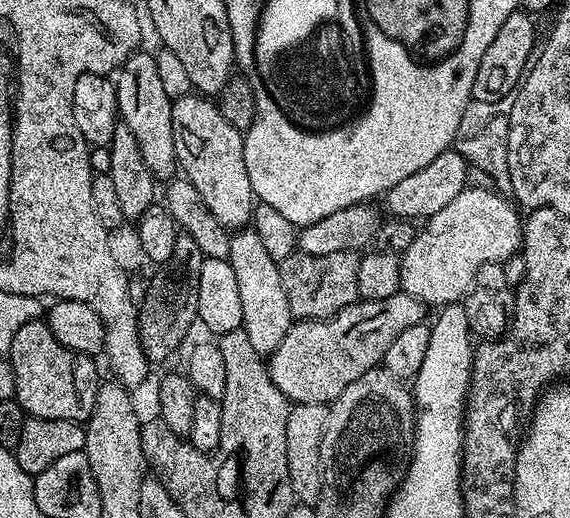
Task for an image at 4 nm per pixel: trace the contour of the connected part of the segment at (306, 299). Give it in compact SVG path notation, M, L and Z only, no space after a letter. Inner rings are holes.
M299 250L284 259L279 265L279 281L283 285L283 293L287 293L287 305L294 320L330 319L332 315L358 302L360 260L361 255L356 251L315 257Z

